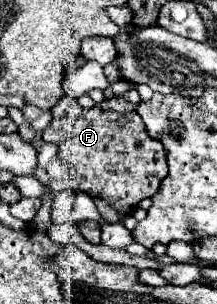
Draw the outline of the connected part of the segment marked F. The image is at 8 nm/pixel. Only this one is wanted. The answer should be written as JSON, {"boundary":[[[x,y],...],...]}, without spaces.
{"boundary":[[[135,85],[129,91],[125,91],[123,95],[105,99],[91,109],[81,107],[75,97],[63,95],[51,109],[51,115],[53,115],[51,125],[43,131],[43,141],[57,145],[61,159],[70,165],[71,189],[75,193],[87,193],[91,199],[103,199],[121,217],[133,213],[133,209],[139,205],[139,201],[157,193],[157,189],[167,173],[165,149],[161,147],[161,143],[157,143],[155,139],[151,139],[147,135],[147,131],[141,123],[141,117],[137,113],[139,103],[141,103],[141,97],[139,97]]]}

